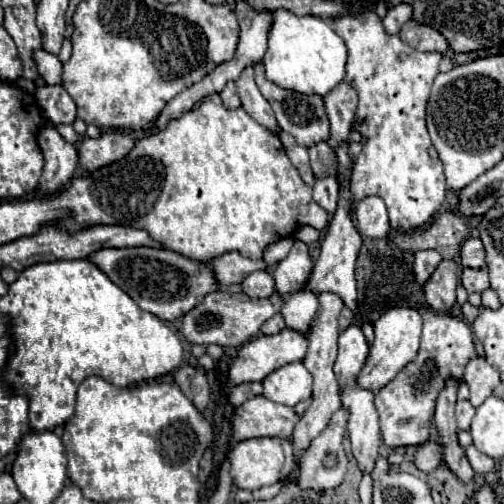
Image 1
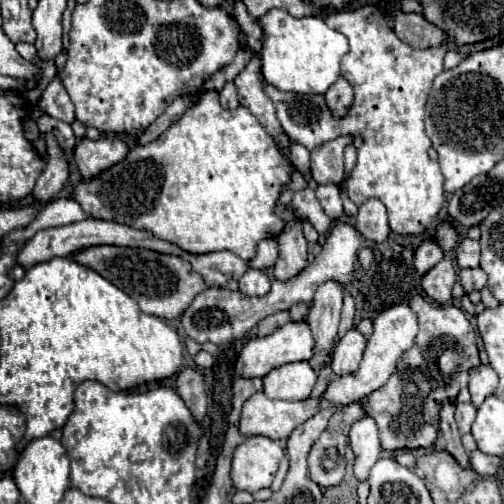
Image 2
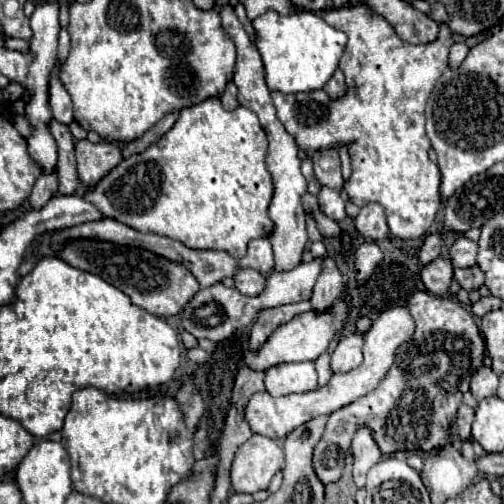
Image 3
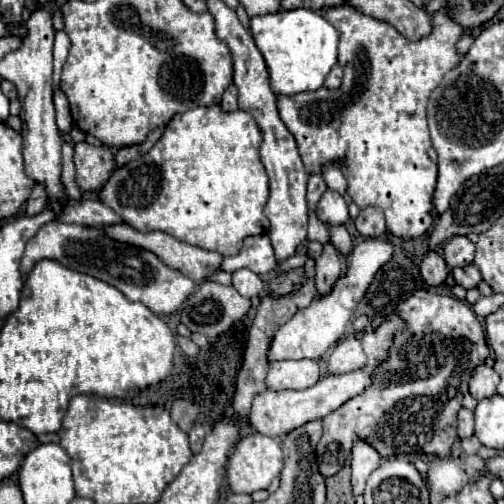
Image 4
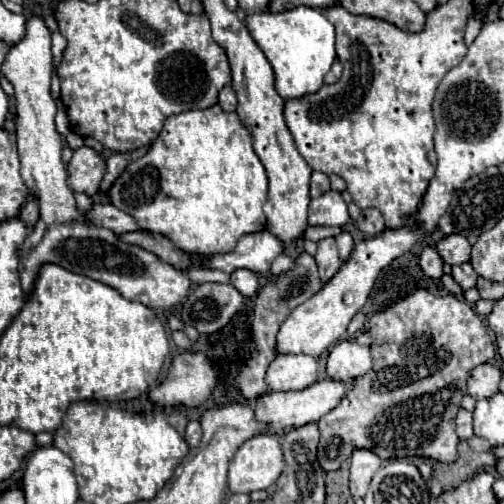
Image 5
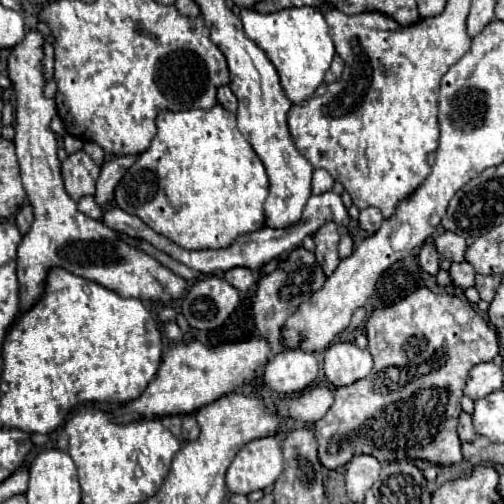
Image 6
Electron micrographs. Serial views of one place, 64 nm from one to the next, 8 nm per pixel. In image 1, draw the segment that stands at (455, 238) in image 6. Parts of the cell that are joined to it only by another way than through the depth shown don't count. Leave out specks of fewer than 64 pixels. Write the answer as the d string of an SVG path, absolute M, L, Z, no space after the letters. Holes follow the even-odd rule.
M468 238L460 248L460 258L462 258L462 266L486 270L486 252L480 238Z

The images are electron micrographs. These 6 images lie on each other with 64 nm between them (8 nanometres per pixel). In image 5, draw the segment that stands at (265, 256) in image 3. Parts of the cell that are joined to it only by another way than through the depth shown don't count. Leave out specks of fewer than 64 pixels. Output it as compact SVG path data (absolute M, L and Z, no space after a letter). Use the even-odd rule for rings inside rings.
M268 230L242 236L236 244L236 250L230 254L216 254L206 268L220 268L224 272L234 272L238 268L252 270L256 274L266 274L274 262L274 258L282 252L282 242L270 234Z

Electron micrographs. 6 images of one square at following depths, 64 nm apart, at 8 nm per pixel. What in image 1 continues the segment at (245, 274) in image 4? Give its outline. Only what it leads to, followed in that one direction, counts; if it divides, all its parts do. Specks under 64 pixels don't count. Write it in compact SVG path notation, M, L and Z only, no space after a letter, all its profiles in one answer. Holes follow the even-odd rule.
M262 270L262 272L252 272L250 276L246 276L246 280L242 282L242 290L244 294L252 296L252 298L268 298L274 292L274 278L270 272Z

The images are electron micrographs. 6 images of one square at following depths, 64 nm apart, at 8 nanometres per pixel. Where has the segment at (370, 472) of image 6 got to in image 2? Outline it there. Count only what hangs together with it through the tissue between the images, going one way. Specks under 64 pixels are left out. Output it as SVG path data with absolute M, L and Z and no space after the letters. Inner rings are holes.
M368 414L356 420L350 428L350 446L356 456L354 474L358 480L366 480L370 468L376 464L382 450L376 420L372 420Z

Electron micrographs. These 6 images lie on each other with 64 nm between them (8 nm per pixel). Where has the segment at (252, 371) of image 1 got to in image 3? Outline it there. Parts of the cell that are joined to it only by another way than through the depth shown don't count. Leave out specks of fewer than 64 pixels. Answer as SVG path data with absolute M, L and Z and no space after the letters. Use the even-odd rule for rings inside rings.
M344 294L340 298L340 302L322 314L316 312L306 312L300 316L294 316L288 324L282 324L280 328L276 328L276 332L256 350L246 350L244 352L244 364L256 372L266 372L270 366L276 364L284 364L284 362L304 362L304 360L316 360L330 344L330 340L334 338L334 334L338 332L338 328L344 324L348 316L348 308L344 302Z

